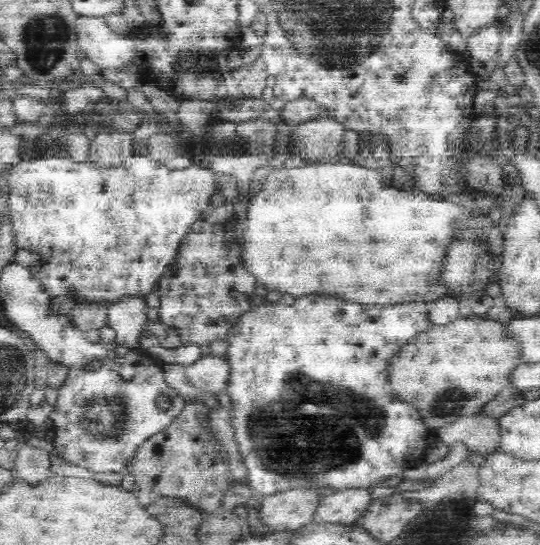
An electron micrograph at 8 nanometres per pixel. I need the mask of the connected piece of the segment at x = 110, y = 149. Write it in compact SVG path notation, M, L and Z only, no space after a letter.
M101 130L89 146L89 162L98 167L118 167L130 157L130 133Z

